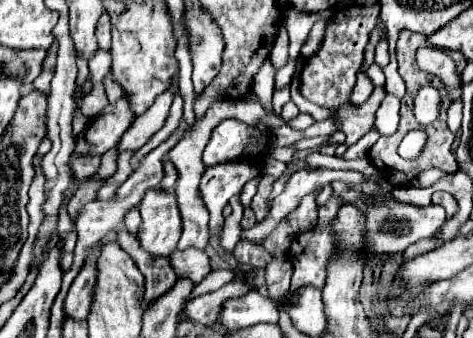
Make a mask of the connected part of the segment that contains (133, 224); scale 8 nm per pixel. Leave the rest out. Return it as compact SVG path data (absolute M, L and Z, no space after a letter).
M137 206L135 208L132 208L124 218L124 223L127 230L136 239L138 239L139 236L139 226L141 222L141 215Z

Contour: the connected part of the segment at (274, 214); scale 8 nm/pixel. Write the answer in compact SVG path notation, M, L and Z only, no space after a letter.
M299 168L295 170L289 180L285 182L285 190L273 200L273 208L267 214L267 218L259 224L255 224L249 230L243 230L243 238L253 240L253 242L263 242L263 238L291 212L297 208L297 204L301 202L301 198L309 192L313 192L315 188L323 186L325 182L331 180L343 180L347 184L357 184L363 182L363 178L355 172L347 172L347 170L327 170L327 168L317 168L317 170L309 170L309 168Z

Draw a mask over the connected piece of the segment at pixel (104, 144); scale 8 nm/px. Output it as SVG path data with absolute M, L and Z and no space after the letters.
M123 96L115 104L105 106L105 110L97 116L97 120L91 122L91 126L85 132L85 142L77 146L77 154L99 154L103 156L111 148L115 148L125 134L125 130L133 124L133 110L129 104L129 98Z

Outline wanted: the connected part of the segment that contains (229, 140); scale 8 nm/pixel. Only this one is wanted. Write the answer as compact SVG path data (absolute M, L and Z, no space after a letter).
M223 120L219 126L215 126L209 138L209 146L205 146L203 162L221 164L235 160L243 154L243 148L251 138L259 138L259 134L253 132L251 126L237 120Z

